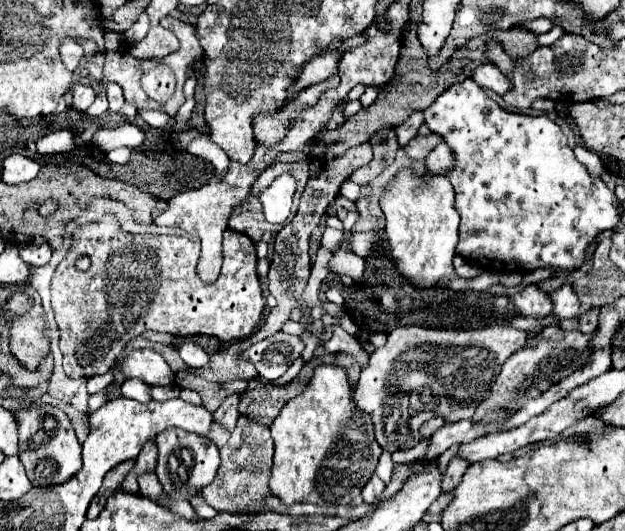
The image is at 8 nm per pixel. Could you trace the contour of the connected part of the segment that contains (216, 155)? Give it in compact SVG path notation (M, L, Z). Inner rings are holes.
M203 133L197 139L193 139L187 145L187 151L193 155L199 155L203 159L207 159L213 167L215 167L215 175L223 175L223 171L227 171L229 165L229 157L225 155L225 151L211 139L211 135Z

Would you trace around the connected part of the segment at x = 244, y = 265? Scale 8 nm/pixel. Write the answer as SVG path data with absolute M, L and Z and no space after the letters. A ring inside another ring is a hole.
M105 213L99 221L77 227L71 233L71 249L65 259L57 265L51 281L51 305L55 321L59 325L59 349L63 353L63 369L69 377L93 377L107 373L117 361L125 345L141 335L143 331L163 331L179 337L187 335L213 335L221 341L243 341L257 327L265 309L261 283L257 277L257 255L251 237L227 229L223 233L223 265L221 275L215 283L203 283L197 275L201 245L191 239L179 239L173 235L149 235L149 233L127 233L121 231L121 223L115 215ZM79 255L91 257L91 269L75 269Z

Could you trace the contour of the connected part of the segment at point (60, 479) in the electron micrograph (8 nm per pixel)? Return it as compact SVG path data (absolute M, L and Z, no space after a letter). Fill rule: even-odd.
M33 405L29 409L13 411L19 433L19 459L27 471L27 477L37 487L49 487L65 483L81 467L81 443L67 415L55 405Z

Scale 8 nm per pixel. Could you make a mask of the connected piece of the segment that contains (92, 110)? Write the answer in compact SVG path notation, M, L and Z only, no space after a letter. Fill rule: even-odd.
M101 89L98 95L96 96L93 104L90 108L86 111L86 113L91 118L98 118L108 109L108 101L106 91Z

